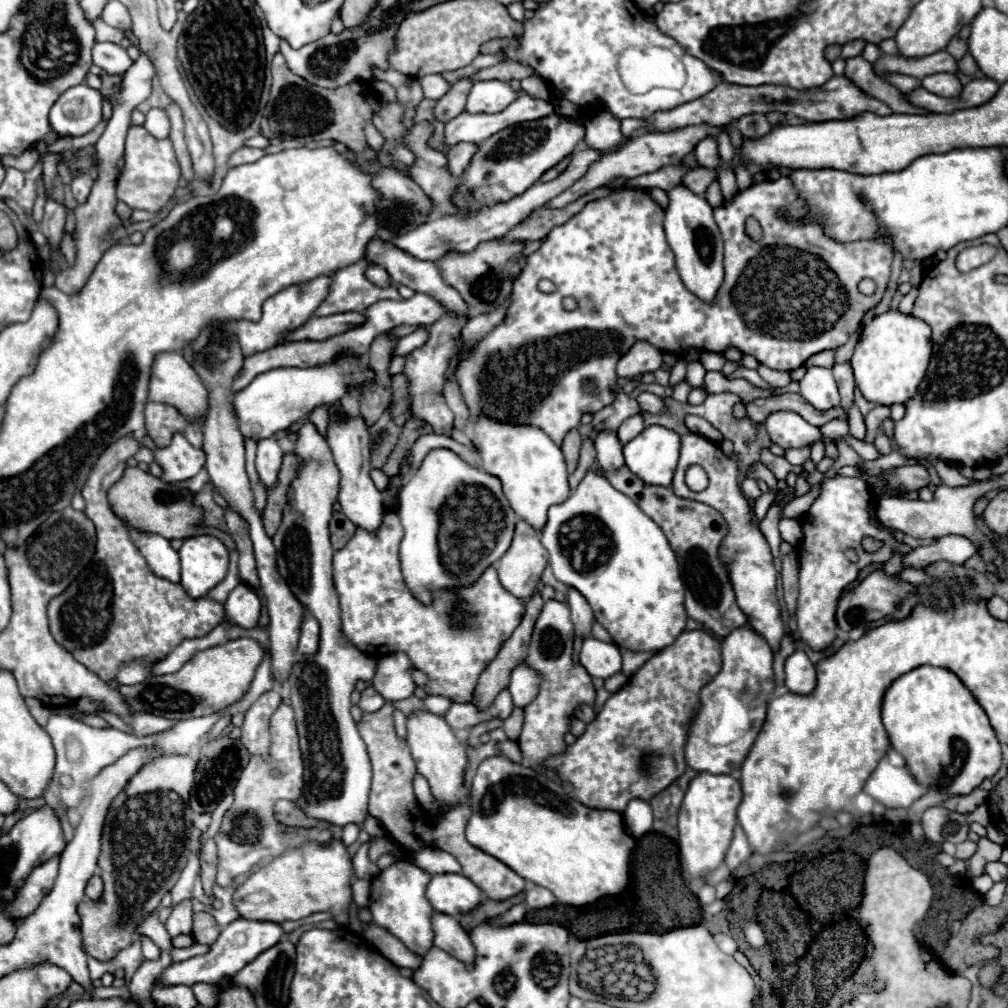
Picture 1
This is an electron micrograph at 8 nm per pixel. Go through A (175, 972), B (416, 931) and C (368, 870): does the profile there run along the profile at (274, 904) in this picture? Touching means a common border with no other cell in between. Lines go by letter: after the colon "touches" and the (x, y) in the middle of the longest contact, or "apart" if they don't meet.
A: touches (259, 920)
B: apart
C: touches (352, 867)

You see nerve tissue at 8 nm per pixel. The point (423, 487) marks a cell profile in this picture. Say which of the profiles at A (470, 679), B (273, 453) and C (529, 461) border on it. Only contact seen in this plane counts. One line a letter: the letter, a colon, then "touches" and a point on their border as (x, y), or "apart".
A: touches (441, 588)
B: apart
C: touches (502, 490)

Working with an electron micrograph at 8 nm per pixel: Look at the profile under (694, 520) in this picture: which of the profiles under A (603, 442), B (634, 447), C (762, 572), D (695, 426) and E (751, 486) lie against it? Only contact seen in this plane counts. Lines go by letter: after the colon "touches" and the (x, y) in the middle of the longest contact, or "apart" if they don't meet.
A: touches (610, 469)
B: touches (643, 479)
C: touches (719, 545)
D: apart
E: apart

